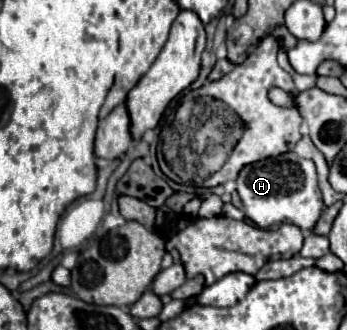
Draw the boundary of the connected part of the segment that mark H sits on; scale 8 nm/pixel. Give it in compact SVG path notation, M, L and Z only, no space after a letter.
M281 153L275 157L267 157L263 161L245 165L237 177L237 193L241 197L245 215L257 227L271 227L275 223L291 221L305 231L315 227L323 211L321 191L317 187L317 173L313 163L297 163L295 153Z

